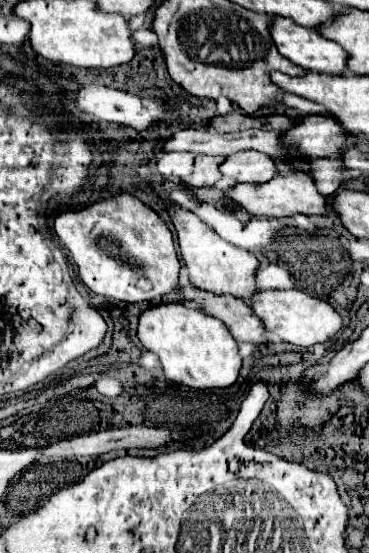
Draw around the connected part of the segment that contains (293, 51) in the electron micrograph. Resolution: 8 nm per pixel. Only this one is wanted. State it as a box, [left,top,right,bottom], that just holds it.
[271,18,347,74]

